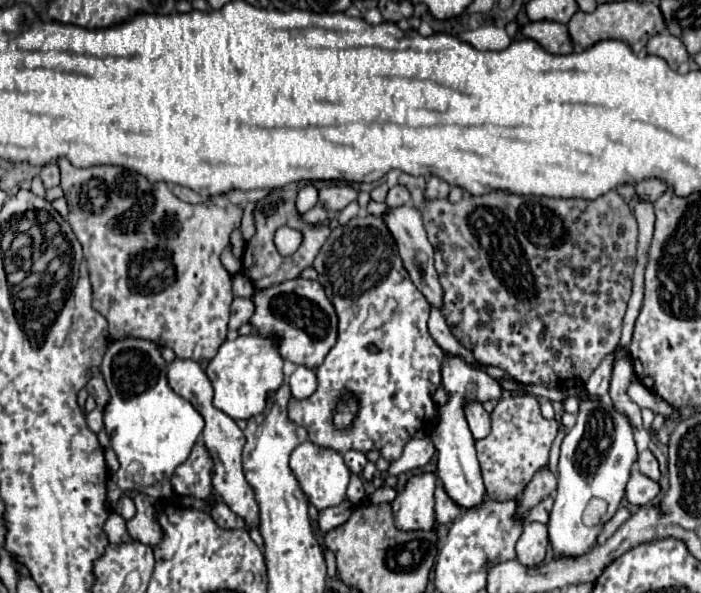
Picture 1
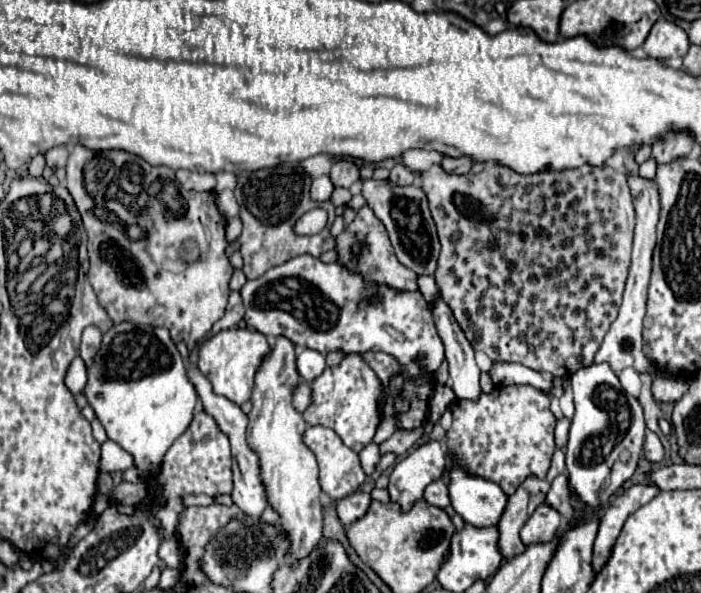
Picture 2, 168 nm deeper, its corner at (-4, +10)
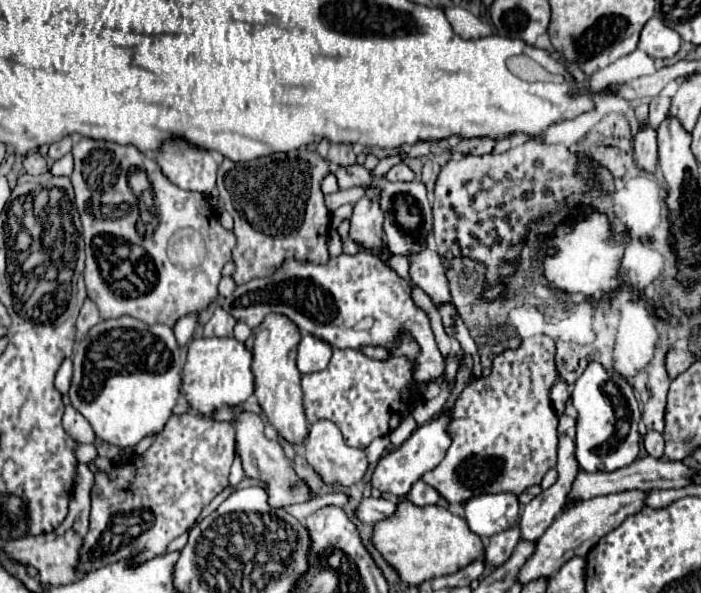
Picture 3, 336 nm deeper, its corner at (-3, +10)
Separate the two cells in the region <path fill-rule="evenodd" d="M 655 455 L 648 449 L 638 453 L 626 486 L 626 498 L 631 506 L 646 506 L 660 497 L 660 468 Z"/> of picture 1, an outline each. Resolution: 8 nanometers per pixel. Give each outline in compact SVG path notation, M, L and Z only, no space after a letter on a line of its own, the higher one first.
M646 449L645 451L638 453L635 464L638 465L640 472L645 474L645 476L651 478L651 480L653 480L654 482L658 482L661 475L657 461L658 460L656 460L655 455L652 454L649 449Z
M638 465L631 469L630 478L626 486L626 498L631 506L646 506L654 503L660 497L660 484L654 482L640 472Z

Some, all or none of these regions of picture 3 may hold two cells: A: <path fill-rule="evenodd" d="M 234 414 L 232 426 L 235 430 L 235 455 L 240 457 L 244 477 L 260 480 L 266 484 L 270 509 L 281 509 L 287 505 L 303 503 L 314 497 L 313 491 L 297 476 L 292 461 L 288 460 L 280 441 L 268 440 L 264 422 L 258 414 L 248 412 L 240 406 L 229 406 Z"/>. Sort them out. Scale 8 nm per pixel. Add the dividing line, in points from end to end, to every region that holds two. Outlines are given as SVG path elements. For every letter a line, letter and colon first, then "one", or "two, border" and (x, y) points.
A: one

